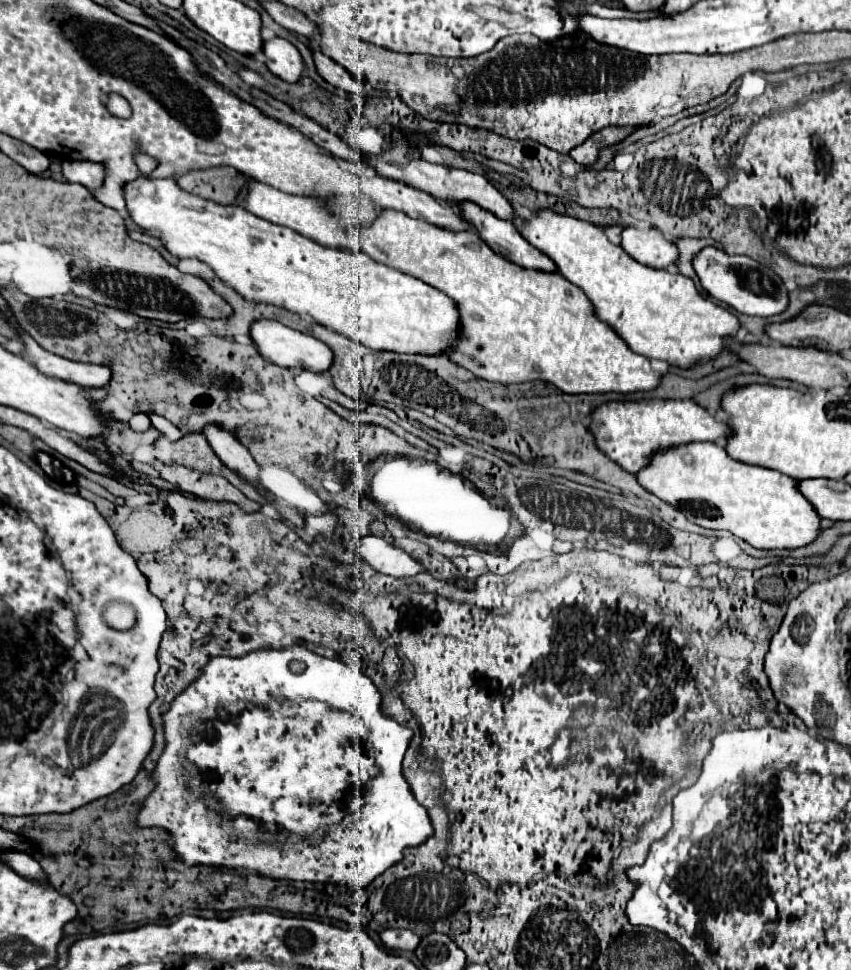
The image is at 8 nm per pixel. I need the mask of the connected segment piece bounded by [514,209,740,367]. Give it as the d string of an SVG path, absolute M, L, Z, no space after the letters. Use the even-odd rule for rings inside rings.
M538 209L532 213L530 219L516 219L514 225L522 233L522 237L526 237L526 241L530 241L536 249L546 253L546 257L554 261L562 277L566 277L584 291L584 295L594 307L594 315L600 321L608 323L614 333L638 355L644 355L648 359L662 359L678 367L690 367L700 359L708 361L716 357L724 349L722 337L736 335L736 331L740 329L738 319L726 307L704 299L692 279L680 273L670 273L666 269L658 271L654 267L634 261L630 255L624 253L620 245L612 245L606 239L602 227L594 223L556 213L552 209Z

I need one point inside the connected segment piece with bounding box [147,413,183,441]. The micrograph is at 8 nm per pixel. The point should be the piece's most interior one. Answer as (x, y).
(166, 428)

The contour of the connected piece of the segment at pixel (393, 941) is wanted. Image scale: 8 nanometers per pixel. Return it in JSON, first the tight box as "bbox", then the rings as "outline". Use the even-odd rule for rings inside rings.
{"bbox":[380,929,420,951],"outline":[[[386,929],[380,933],[382,943],[396,951],[414,951],[420,945],[420,937],[408,929]]]}

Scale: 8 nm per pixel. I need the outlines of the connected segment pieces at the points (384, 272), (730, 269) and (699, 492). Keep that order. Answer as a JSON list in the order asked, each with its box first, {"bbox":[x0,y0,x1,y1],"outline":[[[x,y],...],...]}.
[{"bbox":[124,175,458,355],"outline":[[[140,175],[124,185],[124,199],[128,217],[140,229],[156,233],[170,255],[176,259],[196,259],[208,265],[220,281],[232,287],[246,301],[272,303],[298,315],[310,315],[320,325],[374,351],[438,355],[456,339],[458,309],[450,297],[416,277],[370,259],[364,253],[322,247],[294,229],[274,225],[238,205],[220,205],[192,195],[180,189],[174,179],[150,179]]]},{"bbox":[692,247,788,317],"outline":[[[704,247],[694,255],[692,267],[700,279],[702,289],[714,299],[734,307],[738,313],[772,317],[784,311],[788,305],[788,291],[782,285],[782,279],[772,269],[748,255],[728,255],[724,253],[724,249]]]},{"bbox":[636,443,820,549],"outline":[[[690,443],[678,445],[678,449],[662,449],[662,457],[654,457],[646,469],[636,473],[638,483],[660,501],[676,507],[690,523],[706,529],[722,529],[744,539],[758,549],[792,549],[810,543],[820,529],[820,515],[798,491],[796,479],[782,475],[780,471],[746,465],[728,457],[720,443]]]}]

